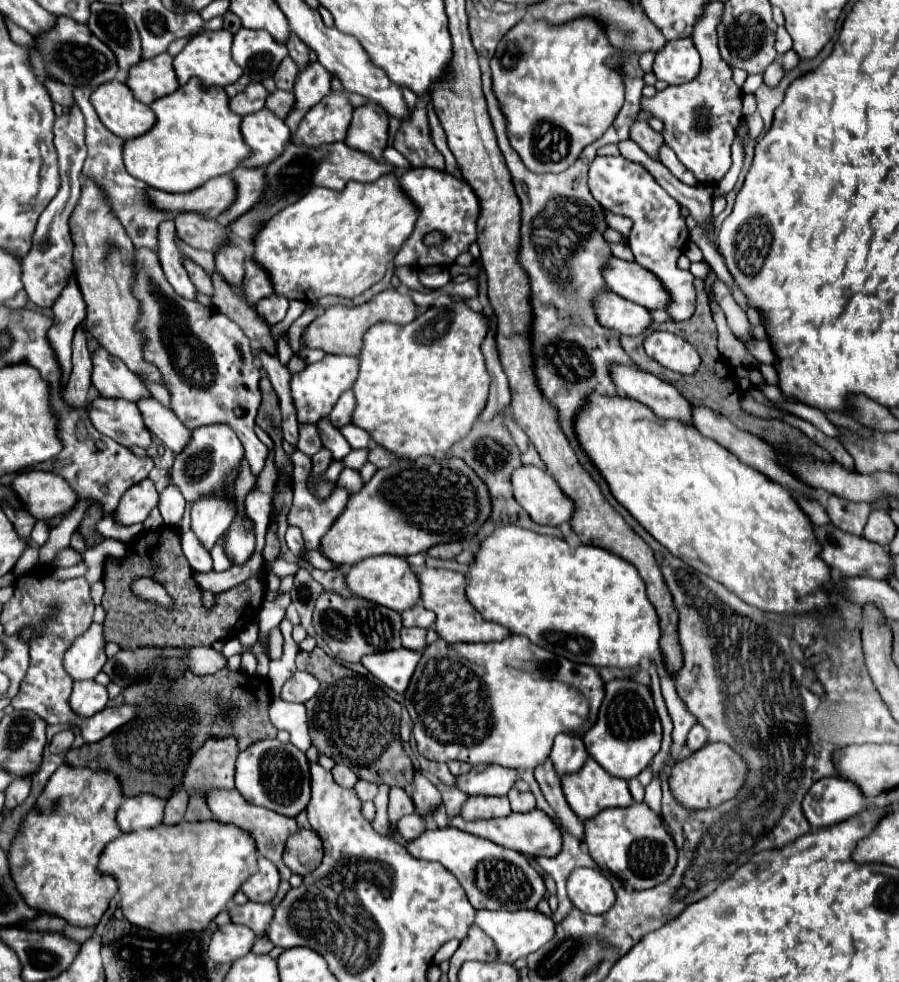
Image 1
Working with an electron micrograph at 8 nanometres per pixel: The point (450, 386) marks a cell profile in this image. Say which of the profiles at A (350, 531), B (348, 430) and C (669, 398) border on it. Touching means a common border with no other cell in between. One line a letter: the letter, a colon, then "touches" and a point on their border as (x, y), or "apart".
A: touches (418, 457)
B: touches (363, 429)
C: apart

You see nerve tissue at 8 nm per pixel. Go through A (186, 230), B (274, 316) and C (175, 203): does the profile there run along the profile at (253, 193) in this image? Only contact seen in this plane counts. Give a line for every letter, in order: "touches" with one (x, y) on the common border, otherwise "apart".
A: touches (220, 222)
B: apart
C: touches (233, 200)

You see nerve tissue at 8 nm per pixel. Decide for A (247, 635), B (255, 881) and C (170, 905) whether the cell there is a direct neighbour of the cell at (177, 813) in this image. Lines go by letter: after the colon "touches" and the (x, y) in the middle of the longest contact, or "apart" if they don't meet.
A: apart
B: apart
C: touches (171, 824)

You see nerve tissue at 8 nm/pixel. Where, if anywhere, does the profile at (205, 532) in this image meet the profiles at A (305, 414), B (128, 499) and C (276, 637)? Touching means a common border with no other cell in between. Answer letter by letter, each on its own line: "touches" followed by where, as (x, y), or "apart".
A: apart
B: apart
C: apart

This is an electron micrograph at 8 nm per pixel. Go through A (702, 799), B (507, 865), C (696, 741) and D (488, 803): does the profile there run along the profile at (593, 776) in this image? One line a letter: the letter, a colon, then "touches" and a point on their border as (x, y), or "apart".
A: apart
B: apart
C: apart
D: apart

